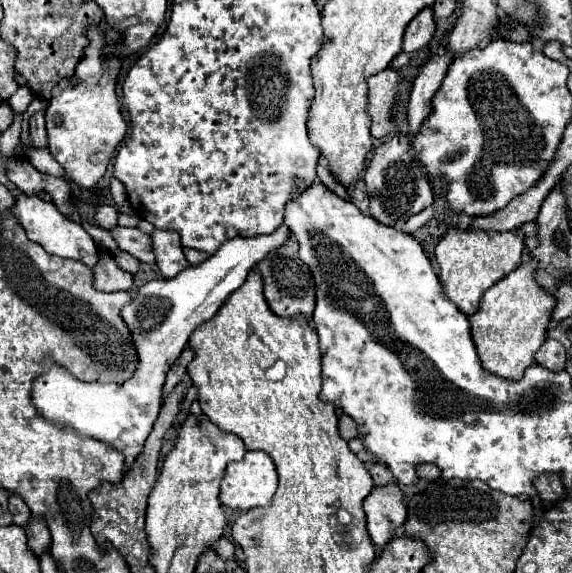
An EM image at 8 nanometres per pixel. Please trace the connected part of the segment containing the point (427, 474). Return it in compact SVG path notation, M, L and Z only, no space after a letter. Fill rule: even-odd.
M419 464L417 476L423 480L437 480L437 478L441 478L441 470L435 464Z

